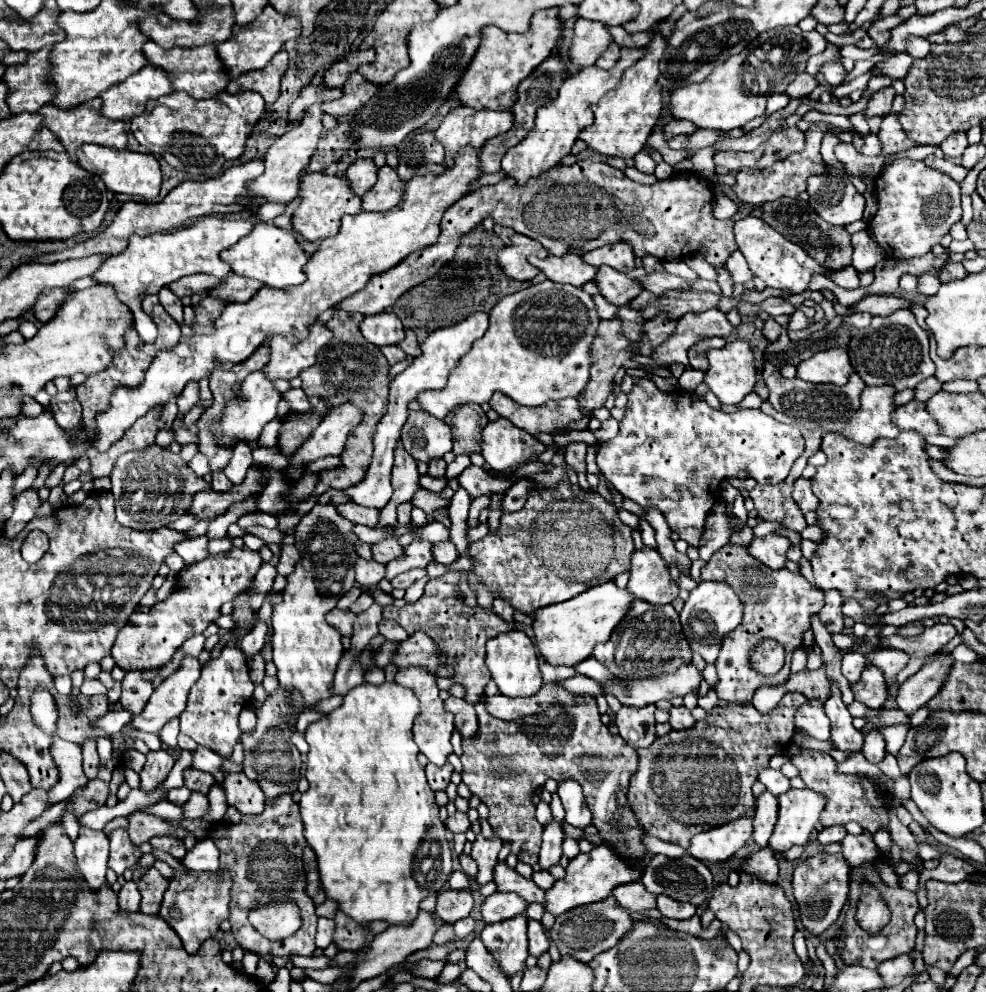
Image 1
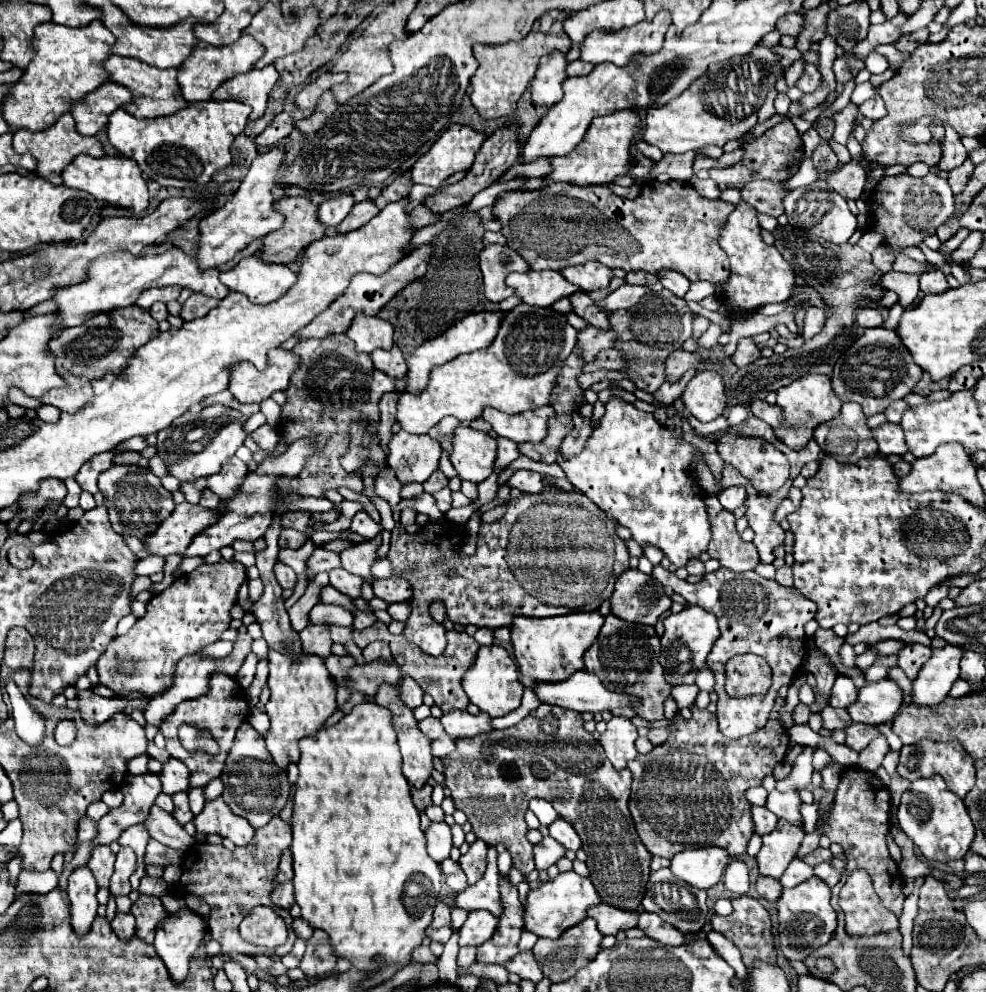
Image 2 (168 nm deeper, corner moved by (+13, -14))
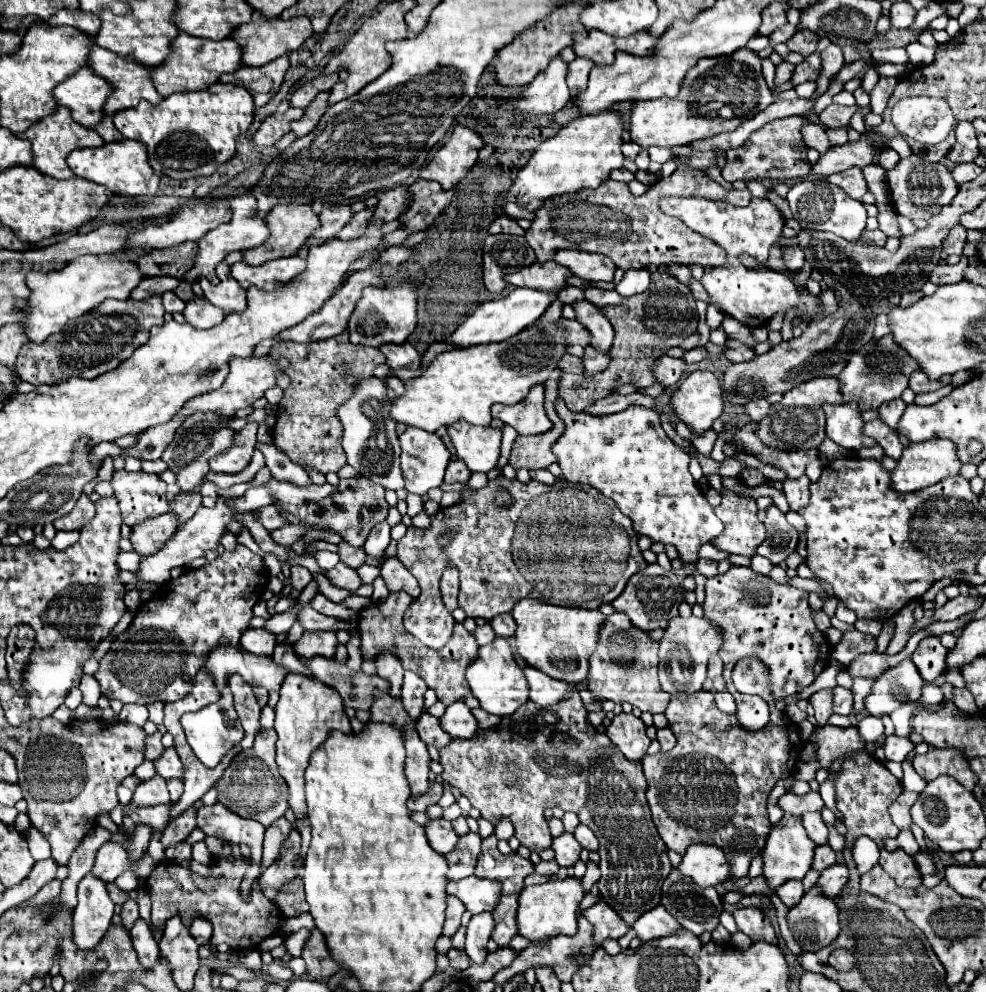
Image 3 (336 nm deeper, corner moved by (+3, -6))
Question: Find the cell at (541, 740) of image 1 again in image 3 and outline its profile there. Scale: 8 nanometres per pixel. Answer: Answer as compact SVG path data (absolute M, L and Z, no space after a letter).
M577 692L565 696L557 706L551 708L525 704L519 712L503 718L499 726L491 730L479 730L469 740L455 738L449 746L441 748L439 754L443 780L459 788L461 794L467 796L481 812L481 818L489 820L491 824L497 824L503 818L511 820L515 826L515 837L531 852L543 852L551 846L551 834L543 818L545 808L559 806L561 810L575 812L581 824L587 824L595 836L599 836L599 894L627 924L633 924L641 914L659 904L661 884L671 870L671 862L667 858L667 846L651 822L651 812L645 800L647 782L643 778L641 762L627 760L605 734L597 732L597 728L591 728L587 720L587 708Z

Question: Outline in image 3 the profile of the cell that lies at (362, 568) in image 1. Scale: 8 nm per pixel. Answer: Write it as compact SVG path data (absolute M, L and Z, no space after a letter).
M339 562L333 570L327 570L327 578L339 586L339 588L347 588L351 592L355 592L359 586L361 586L361 578L357 574L357 570L345 566L343 562Z

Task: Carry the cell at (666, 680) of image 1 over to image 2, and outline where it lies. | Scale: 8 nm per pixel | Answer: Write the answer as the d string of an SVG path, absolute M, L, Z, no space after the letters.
M579 670L571 674L571 678L555 684L537 682L533 686L533 692L543 704L591 714L599 714L615 706L633 706L635 702L639 702L637 698L627 698L627 694L607 690L601 680L587 670Z

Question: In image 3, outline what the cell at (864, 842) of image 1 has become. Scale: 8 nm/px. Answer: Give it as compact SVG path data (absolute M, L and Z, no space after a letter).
M835 862L833 866L829 866L829 868L825 868L825 870L821 872L817 884L821 886L821 890L823 890L825 896L835 898L835 896L843 890L843 886L845 886L845 882L847 882L847 874L849 874L847 866Z

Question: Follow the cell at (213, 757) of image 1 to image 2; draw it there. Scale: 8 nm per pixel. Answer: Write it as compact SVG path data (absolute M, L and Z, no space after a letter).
M169 758L163 764L163 770L159 772L161 778L161 786L165 794L177 794L177 792L185 792L187 790L187 766L181 764L175 758Z

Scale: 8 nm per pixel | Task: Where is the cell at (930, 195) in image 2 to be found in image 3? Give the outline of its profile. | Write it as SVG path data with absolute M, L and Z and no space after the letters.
M919 156L899 160L899 164L887 172L887 184L891 190L893 208L909 220L929 220L937 214L937 210L941 210L941 206L949 204L957 196L957 184L953 182L949 168L921 160Z

